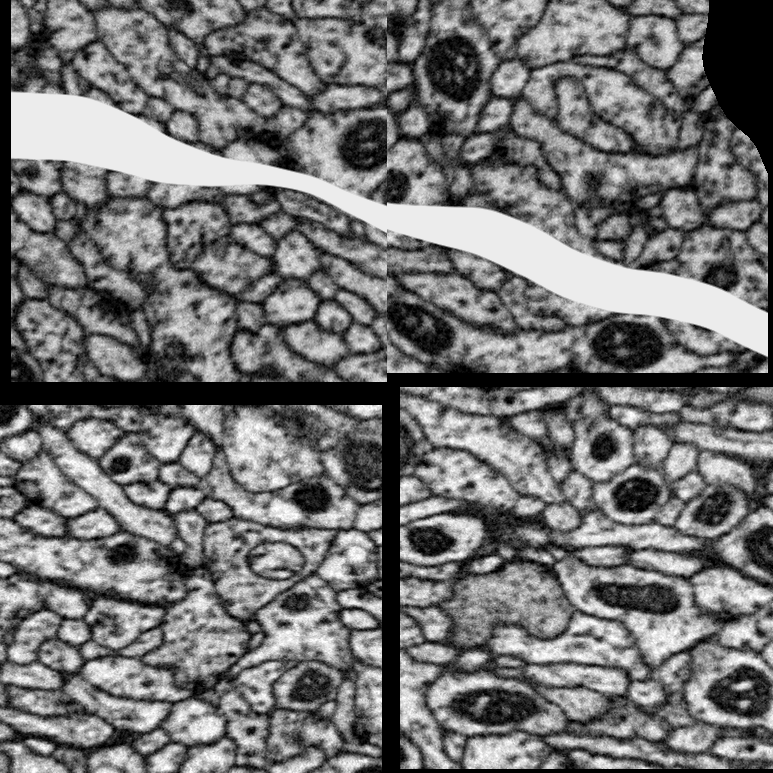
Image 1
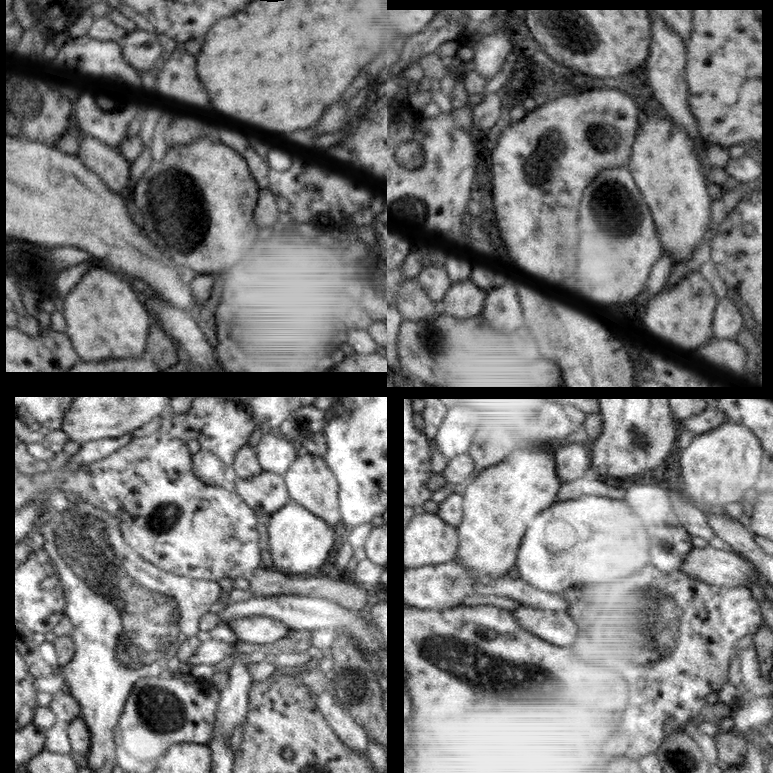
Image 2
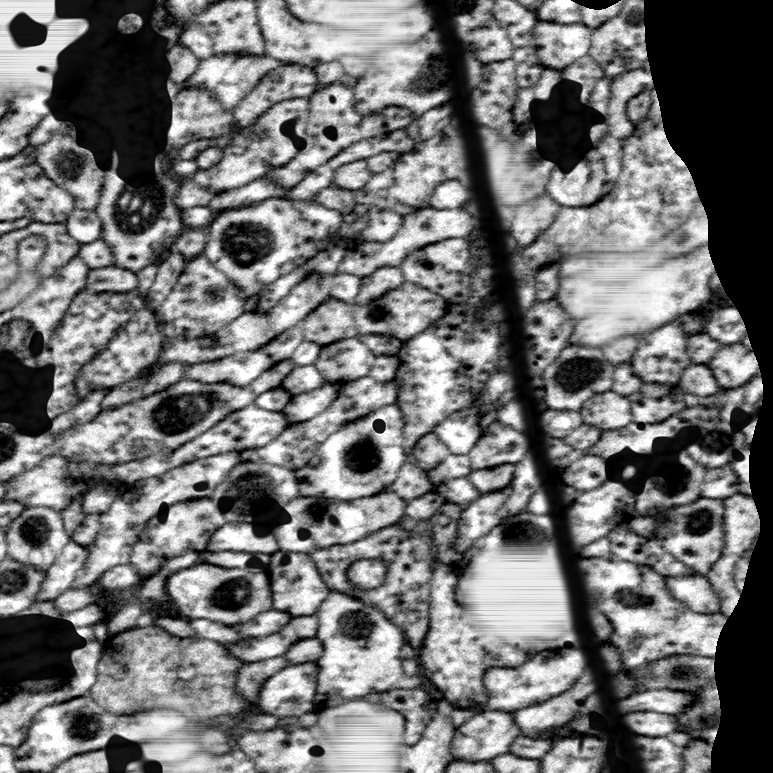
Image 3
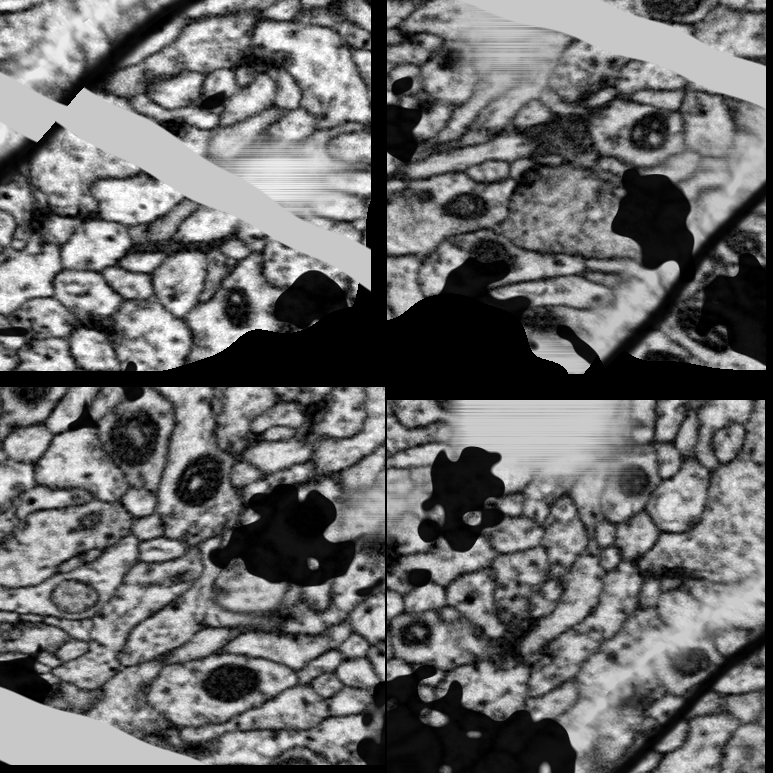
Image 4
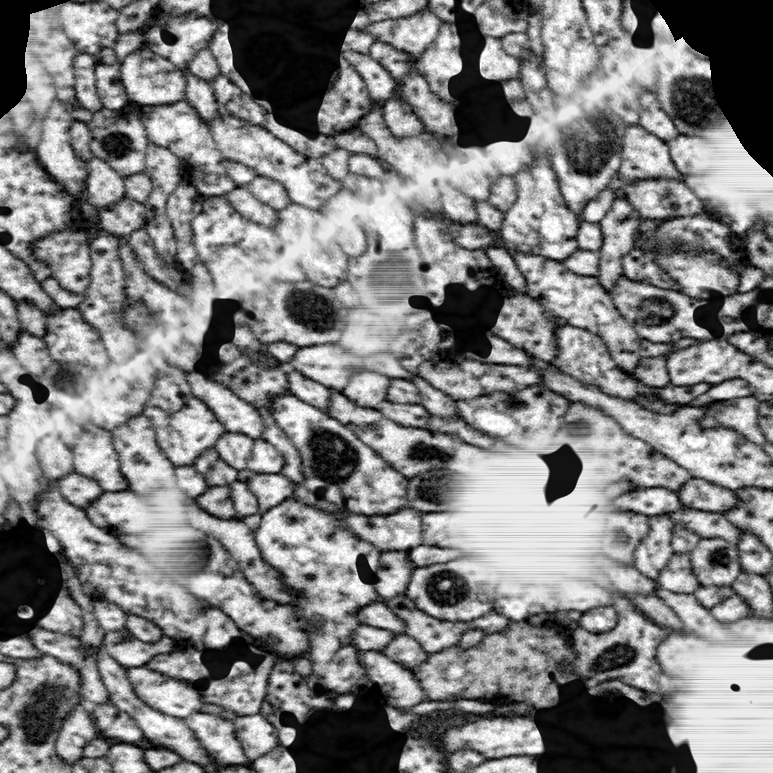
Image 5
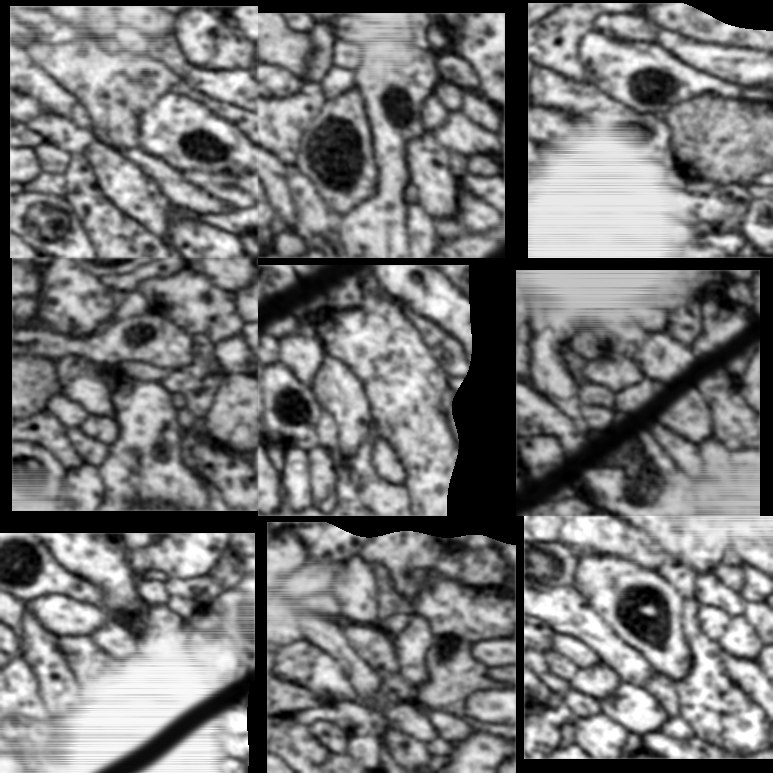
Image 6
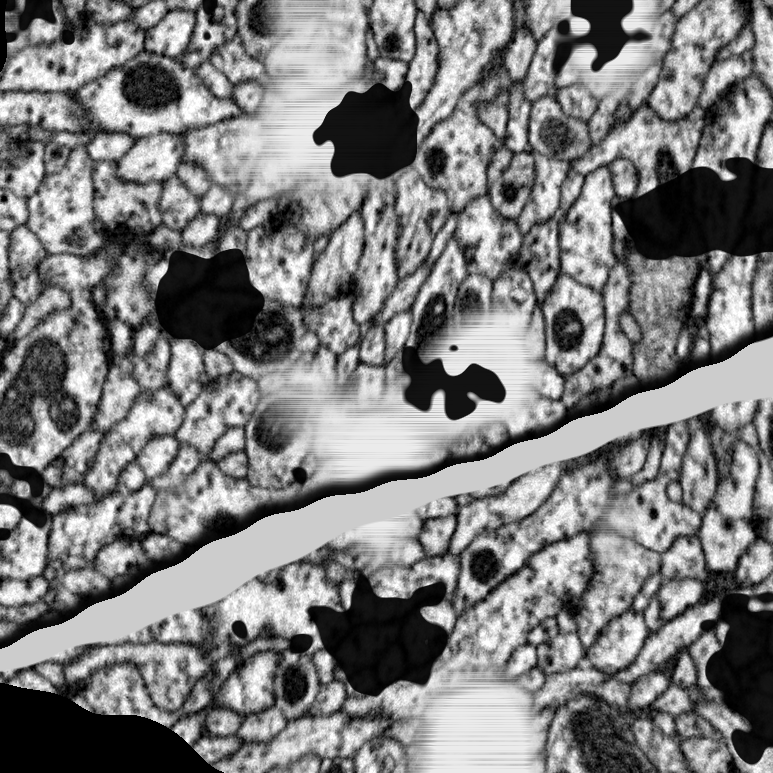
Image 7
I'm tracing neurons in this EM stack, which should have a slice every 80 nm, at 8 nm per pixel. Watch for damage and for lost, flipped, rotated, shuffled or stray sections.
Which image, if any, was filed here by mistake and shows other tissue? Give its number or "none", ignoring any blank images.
2

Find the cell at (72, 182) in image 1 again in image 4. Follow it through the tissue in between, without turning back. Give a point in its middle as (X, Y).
(566, 541)

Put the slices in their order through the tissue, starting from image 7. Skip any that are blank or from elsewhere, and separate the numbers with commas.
7, 5, 6, 4, 3, 1

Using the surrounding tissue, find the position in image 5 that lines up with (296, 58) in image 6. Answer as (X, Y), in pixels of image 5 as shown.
(634, 227)

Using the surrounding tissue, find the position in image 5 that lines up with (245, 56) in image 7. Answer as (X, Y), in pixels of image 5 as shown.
(633, 229)

